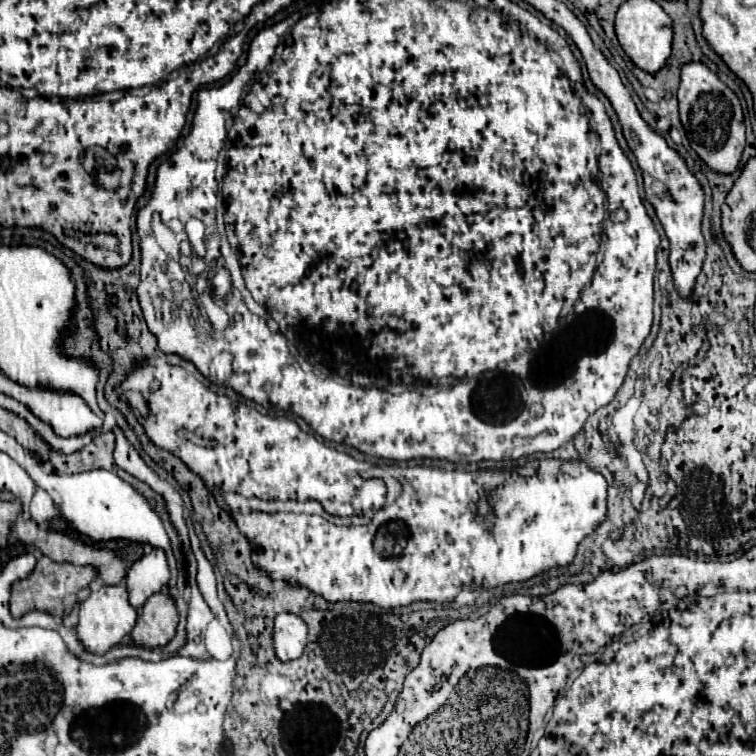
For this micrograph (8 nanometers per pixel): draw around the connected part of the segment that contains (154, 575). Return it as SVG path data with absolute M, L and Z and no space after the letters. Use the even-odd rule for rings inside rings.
M153 548L149 554L139 558L131 568L127 576L127 588L129 588L129 602L139 608L145 604L145 600L163 590L169 582L169 564L167 556L161 548Z

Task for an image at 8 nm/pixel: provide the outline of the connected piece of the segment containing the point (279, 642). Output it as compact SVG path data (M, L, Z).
M291 612L277 614L273 644L281 660L299 658L307 644L307 624L303 622L303 618Z

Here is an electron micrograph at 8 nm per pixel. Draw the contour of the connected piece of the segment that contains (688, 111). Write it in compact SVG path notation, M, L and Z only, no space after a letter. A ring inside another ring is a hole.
M689 62L681 68L679 112L691 148L707 162L707 166L713 172L721 174L735 172L745 148L743 110L737 94L725 82L721 82L719 76L703 62Z

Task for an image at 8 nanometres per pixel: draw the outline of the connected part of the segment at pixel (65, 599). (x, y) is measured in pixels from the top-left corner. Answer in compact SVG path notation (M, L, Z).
M41 556L37 560L37 566L31 572L31 576L25 580L19 580L13 586L11 614L15 618L19 618L31 610L41 610L41 612L49 612L53 616L67 616L67 614L71 614L71 610L75 606L77 592L87 588L95 580L95 576L97 576L95 566L75 566L69 562L53 562L49 556Z

